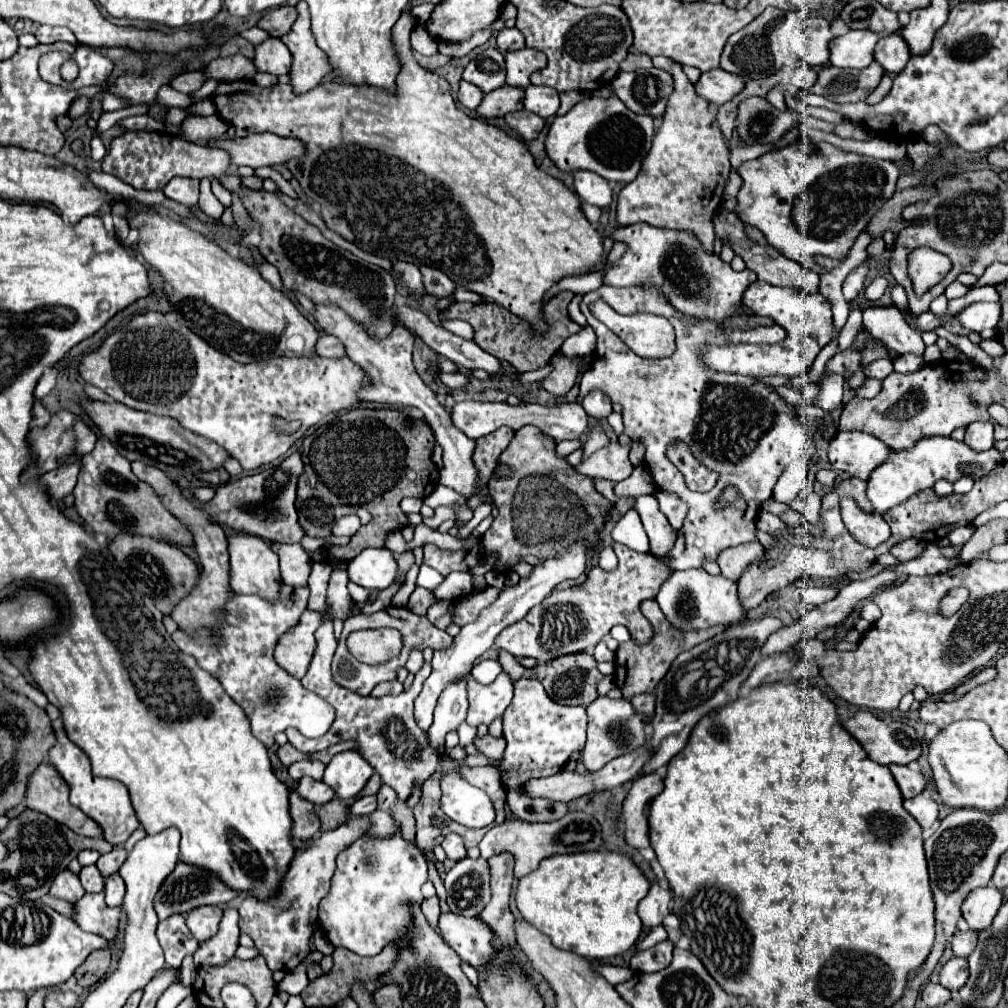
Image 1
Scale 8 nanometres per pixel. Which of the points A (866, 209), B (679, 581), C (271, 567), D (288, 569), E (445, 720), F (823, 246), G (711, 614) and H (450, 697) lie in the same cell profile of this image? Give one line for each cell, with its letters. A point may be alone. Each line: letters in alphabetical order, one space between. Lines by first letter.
A F
B G
C
D
E H

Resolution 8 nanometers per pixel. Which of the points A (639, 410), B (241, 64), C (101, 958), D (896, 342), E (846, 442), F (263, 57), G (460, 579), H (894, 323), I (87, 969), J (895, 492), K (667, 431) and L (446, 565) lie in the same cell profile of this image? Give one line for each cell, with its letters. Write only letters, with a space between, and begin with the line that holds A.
A K
B
C I
D H
E
F
G
J
L

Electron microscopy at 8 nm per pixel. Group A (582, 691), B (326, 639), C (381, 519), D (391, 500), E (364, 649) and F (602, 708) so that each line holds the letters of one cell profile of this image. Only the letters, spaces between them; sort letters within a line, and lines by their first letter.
A
B
C D
E
F

